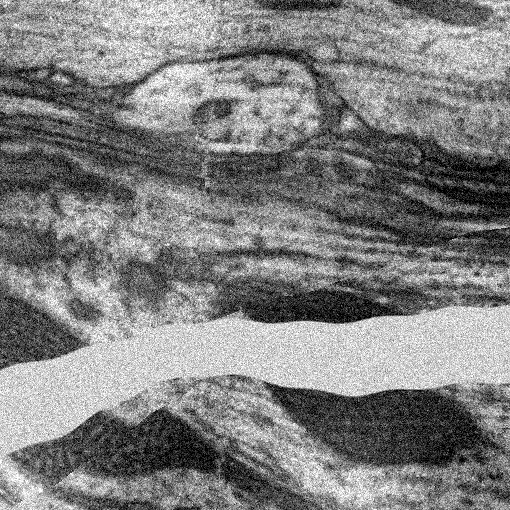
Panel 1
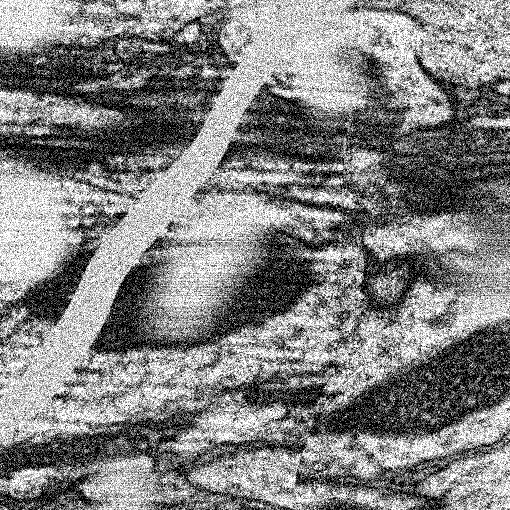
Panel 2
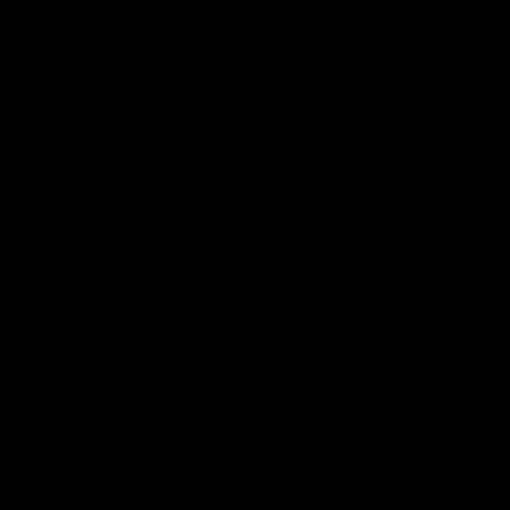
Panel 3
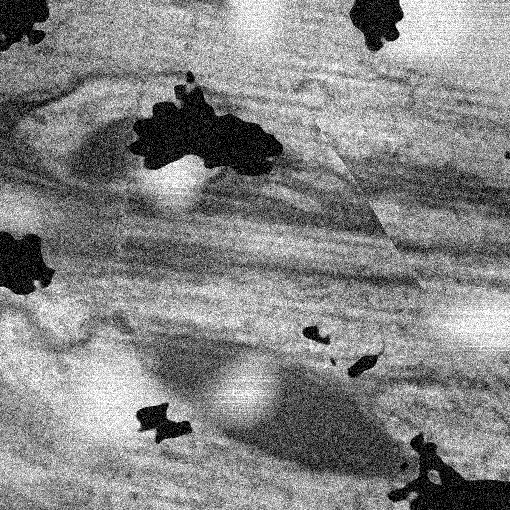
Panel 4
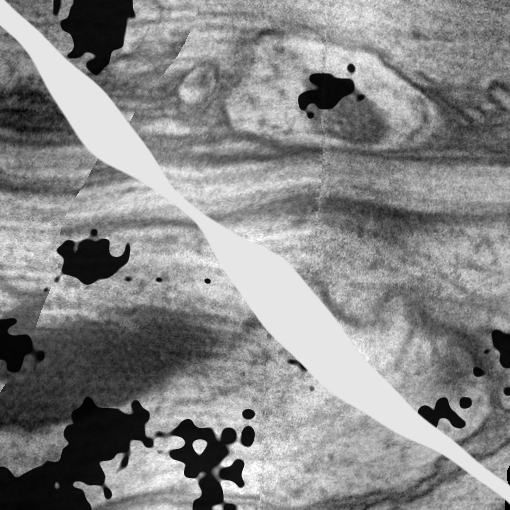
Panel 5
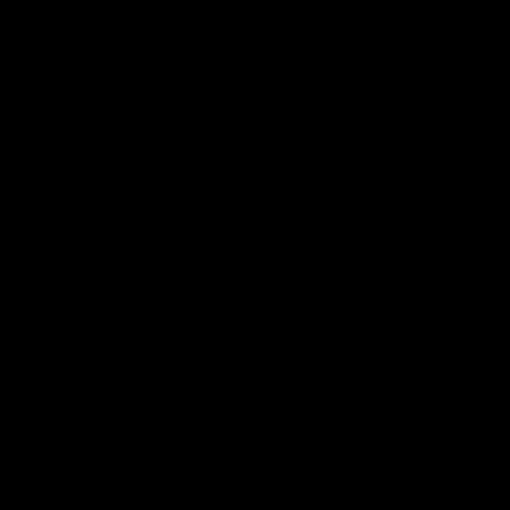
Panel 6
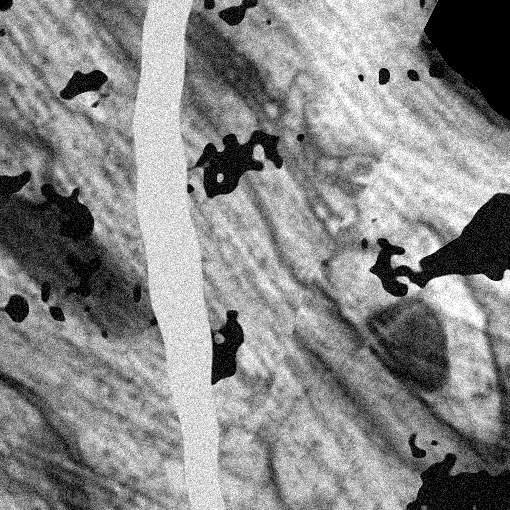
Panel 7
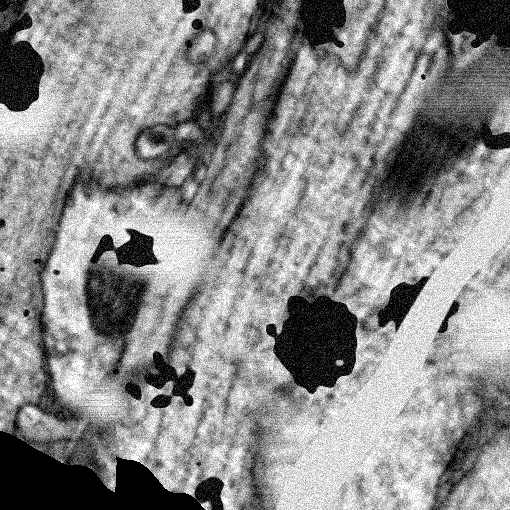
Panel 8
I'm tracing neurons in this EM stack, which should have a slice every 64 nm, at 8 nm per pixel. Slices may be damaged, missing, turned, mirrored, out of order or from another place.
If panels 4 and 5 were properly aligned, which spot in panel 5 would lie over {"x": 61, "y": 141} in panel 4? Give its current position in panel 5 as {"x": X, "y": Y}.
{"x": 391, "y": 114}

